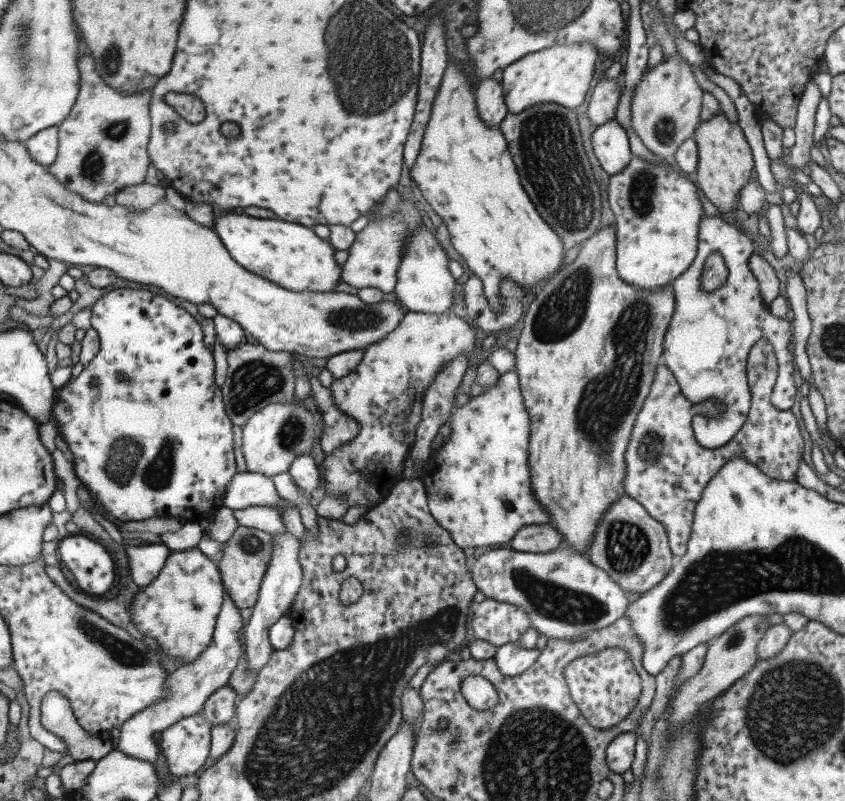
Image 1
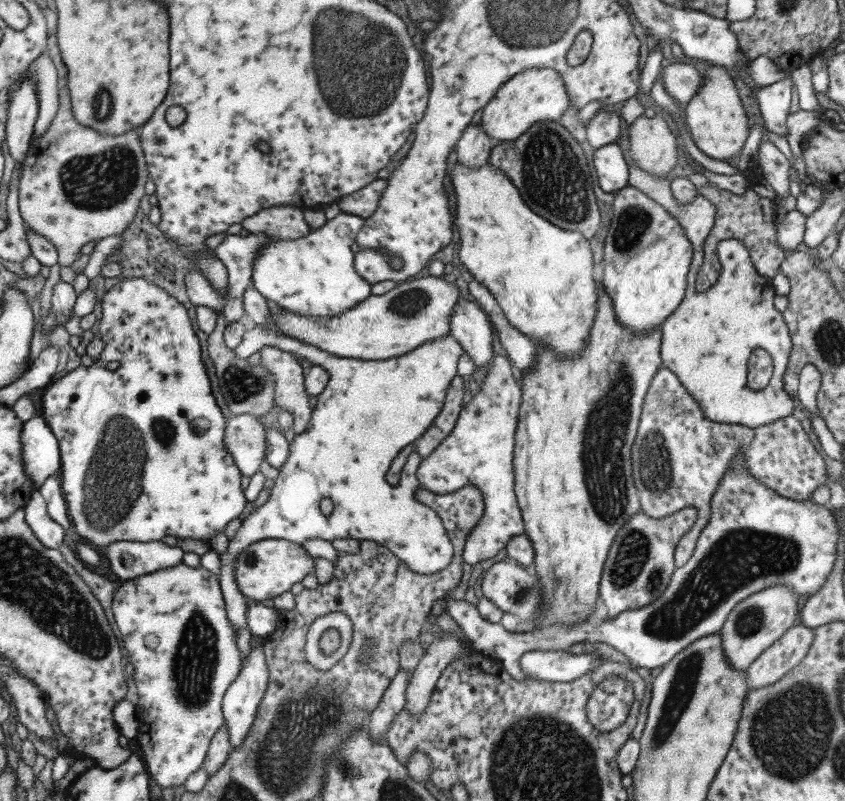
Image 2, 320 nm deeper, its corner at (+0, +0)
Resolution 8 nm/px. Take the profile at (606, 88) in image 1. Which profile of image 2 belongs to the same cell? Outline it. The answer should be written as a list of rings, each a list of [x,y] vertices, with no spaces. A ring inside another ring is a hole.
[[[604,110],[584,123],[587,142],[593,149],[615,142],[621,135],[622,127],[619,116]]]

